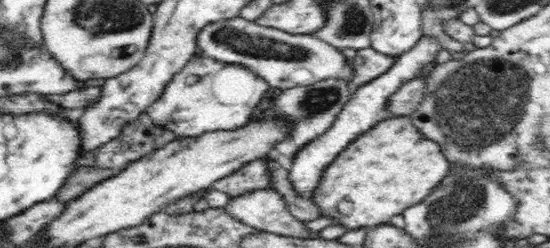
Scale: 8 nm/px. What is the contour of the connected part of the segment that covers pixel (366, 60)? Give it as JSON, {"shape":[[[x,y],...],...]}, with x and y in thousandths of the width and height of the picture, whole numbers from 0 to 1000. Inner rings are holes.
{"shape":[[[676,185],[653,198],[644,230],[644,331],[633,339],[640,375],[664,331],[676,327],[682,310],[702,294],[718,258],[720,222],[684,210]]]}

